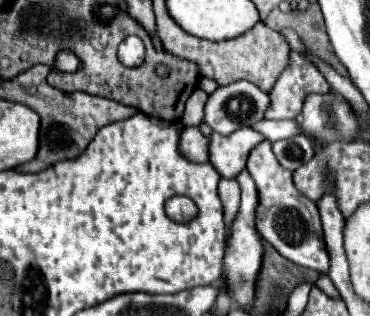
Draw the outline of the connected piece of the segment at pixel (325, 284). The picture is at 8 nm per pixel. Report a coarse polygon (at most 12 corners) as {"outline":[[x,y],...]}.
{"outline":[[327,274],[321,278],[315,284],[321,288],[329,298],[337,298],[339,292],[329,280]]}

